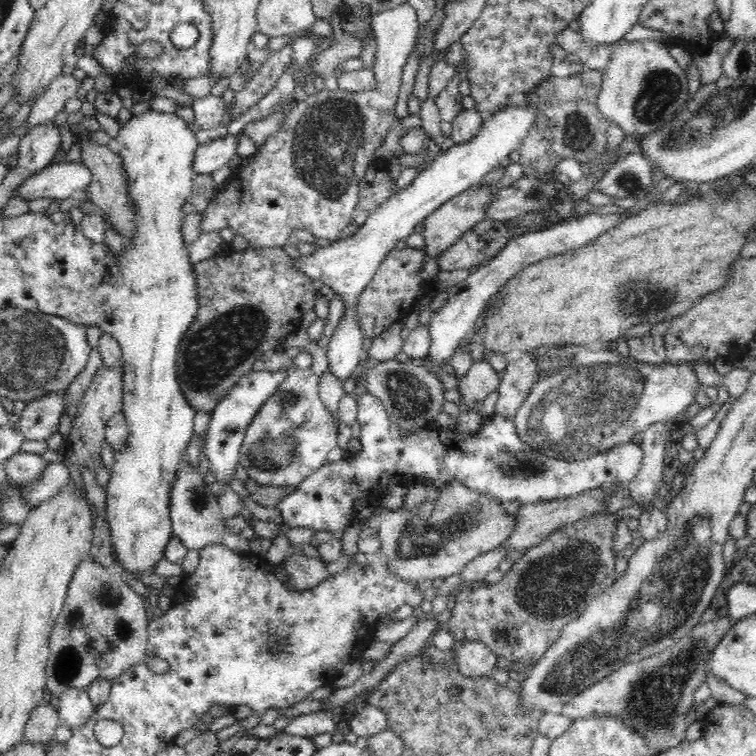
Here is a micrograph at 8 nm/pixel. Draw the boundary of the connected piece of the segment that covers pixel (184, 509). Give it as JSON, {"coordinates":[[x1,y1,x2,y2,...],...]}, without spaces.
{"coordinates":[[183,460,182,466,178,468,179,472,170,492,170,506,168,506,172,519,172,536,180,538,188,550,201,549,208,544,223,544,236,553,248,553,249,540,226,529,227,518,221,513,219,500,208,487,213,480,209,478,209,474,200,474,197,469,198,467,192,467]]}

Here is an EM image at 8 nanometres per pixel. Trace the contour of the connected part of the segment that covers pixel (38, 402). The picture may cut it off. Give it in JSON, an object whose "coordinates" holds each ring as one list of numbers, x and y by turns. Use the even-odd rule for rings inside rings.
{"coordinates":[[67,388,48,392,26,403,16,424,24,441,47,440,52,434,58,432,60,418,65,412,63,400,66,391]]}

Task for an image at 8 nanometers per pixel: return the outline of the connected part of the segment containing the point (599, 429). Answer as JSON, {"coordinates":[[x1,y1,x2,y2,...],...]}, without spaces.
{"coordinates":[[578,345,574,348,572,362,564,363,532,386,513,421,519,439,535,451,565,461,581,461,614,445,630,441,641,445,642,432,656,422,676,423,694,401,696,392,704,388,695,375,692,362,665,362,656,366,606,348,602,352,592,352]]}

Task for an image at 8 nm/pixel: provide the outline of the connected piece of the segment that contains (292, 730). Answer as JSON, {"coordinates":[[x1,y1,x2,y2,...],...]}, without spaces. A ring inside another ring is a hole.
{"coordinates":[[320,710,294,718,282,732,293,736,313,738,318,734,334,734,337,724,338,720,334,719,330,711]]}

